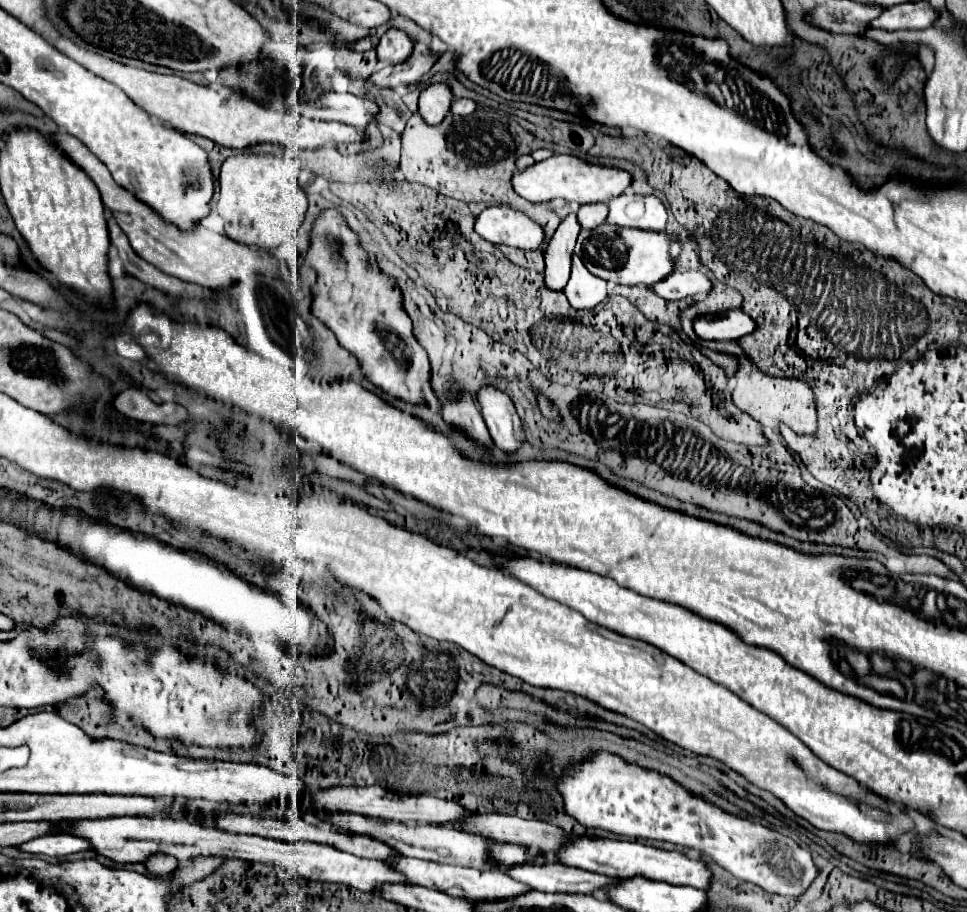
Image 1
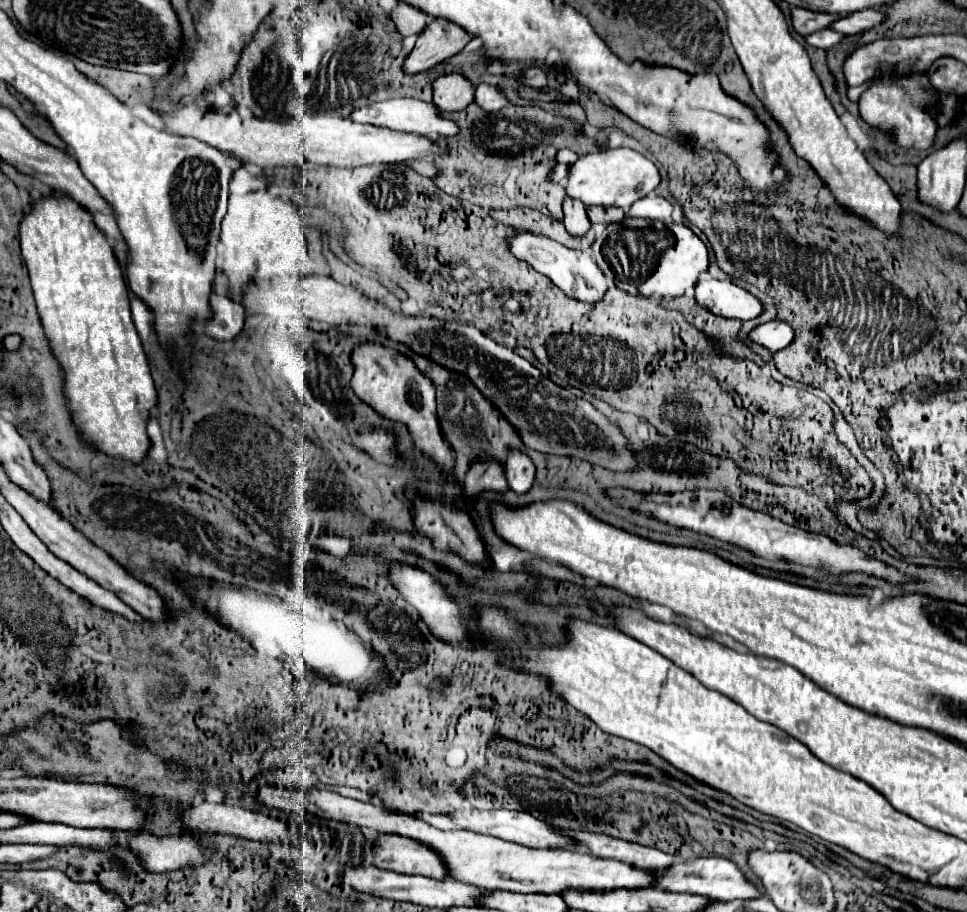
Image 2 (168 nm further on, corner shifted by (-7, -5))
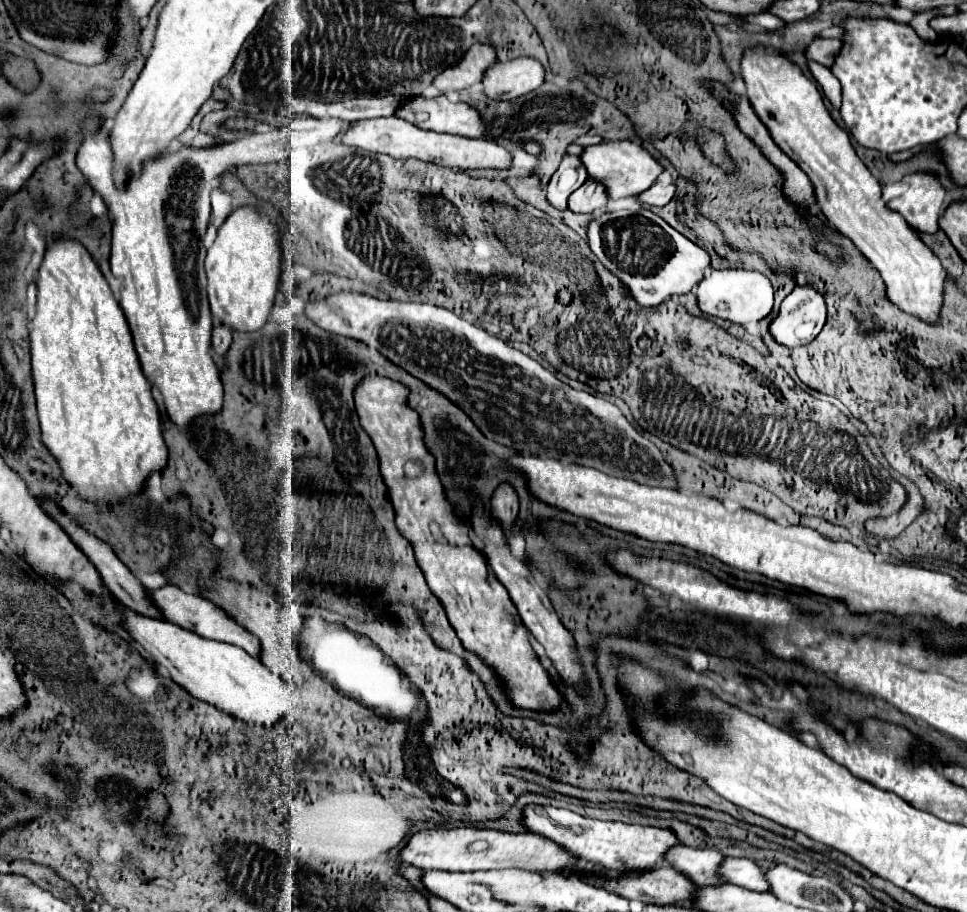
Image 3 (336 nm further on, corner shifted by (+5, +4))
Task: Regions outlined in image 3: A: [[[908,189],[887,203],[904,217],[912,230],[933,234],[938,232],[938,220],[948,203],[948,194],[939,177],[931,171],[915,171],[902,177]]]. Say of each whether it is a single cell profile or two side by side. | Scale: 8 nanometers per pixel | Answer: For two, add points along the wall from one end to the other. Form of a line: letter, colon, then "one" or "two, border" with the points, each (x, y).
A: one

